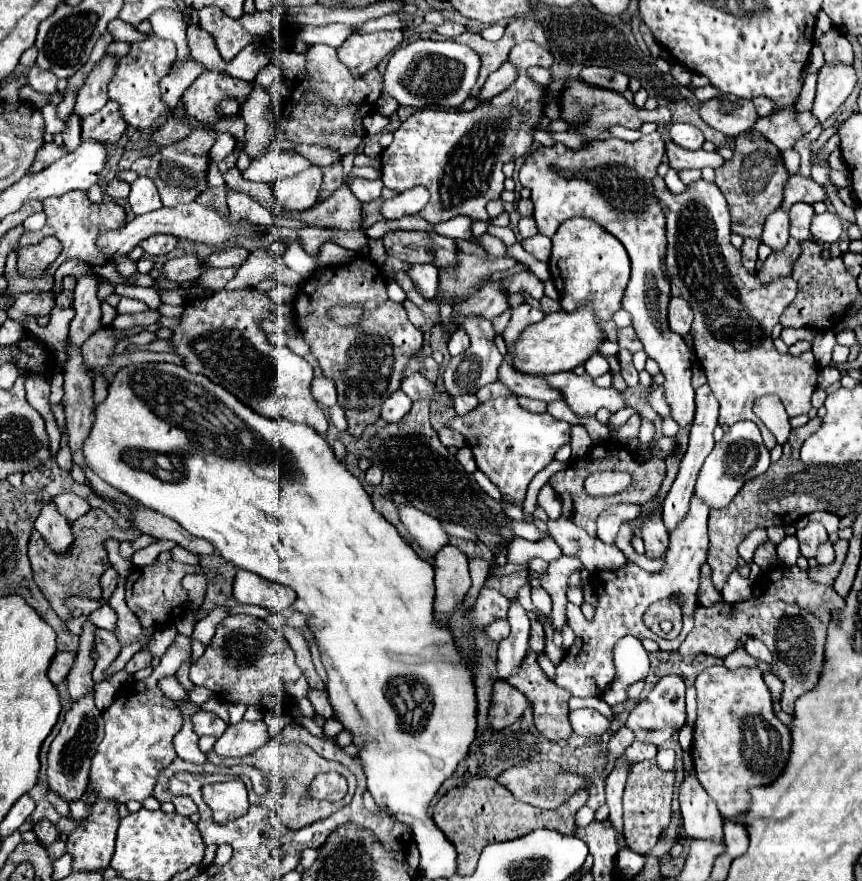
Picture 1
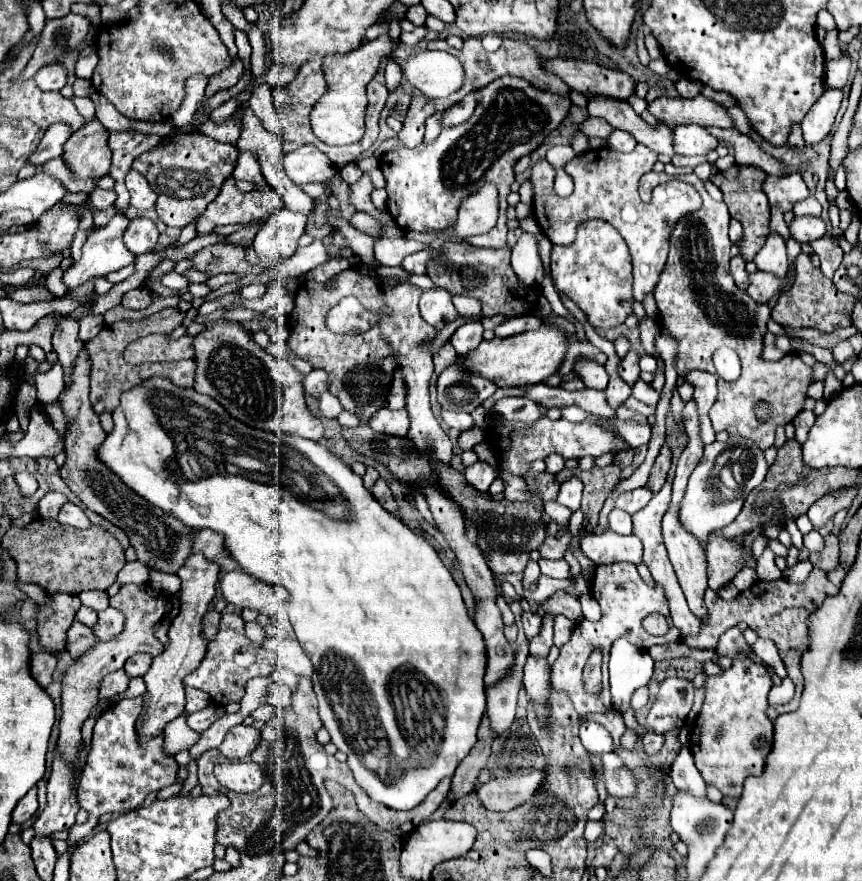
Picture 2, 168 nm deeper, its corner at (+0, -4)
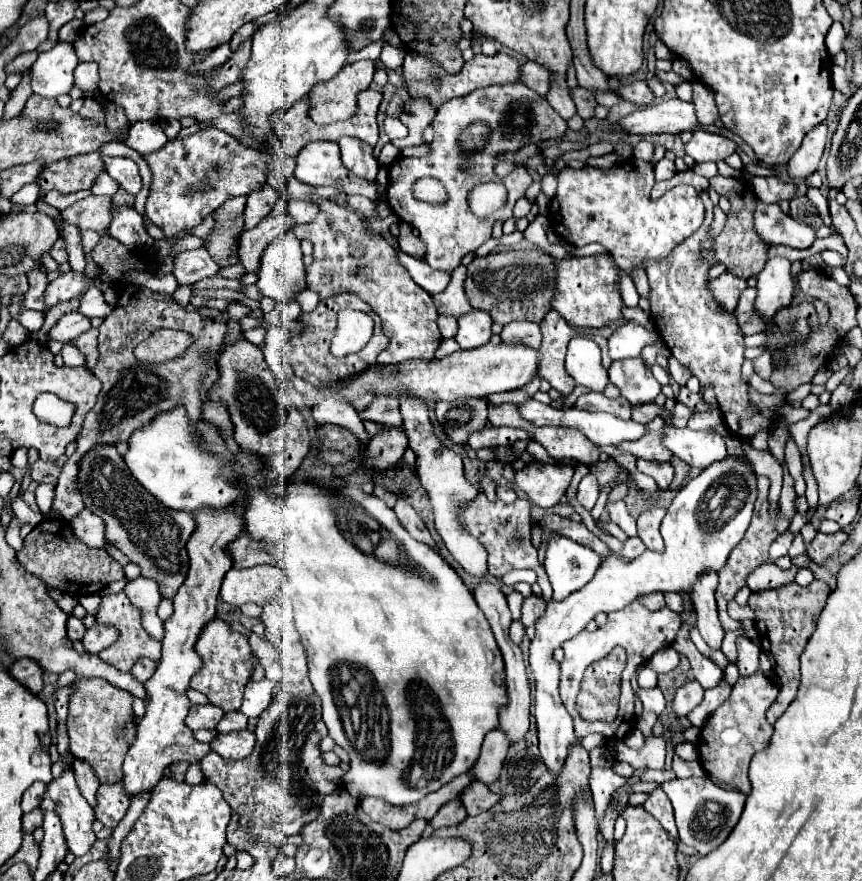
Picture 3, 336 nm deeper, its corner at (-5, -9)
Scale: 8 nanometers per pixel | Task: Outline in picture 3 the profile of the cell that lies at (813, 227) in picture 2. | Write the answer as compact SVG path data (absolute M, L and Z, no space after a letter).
M757 204L755 228L771 246L785 244L797 250L805 250L811 248L811 244L815 242L815 228L789 218L777 204Z

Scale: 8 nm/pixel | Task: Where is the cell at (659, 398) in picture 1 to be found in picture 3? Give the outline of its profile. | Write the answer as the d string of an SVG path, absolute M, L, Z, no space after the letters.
M625 358L609 366L609 380L621 390L633 406L655 402L661 392L661 384L651 376L651 370L641 358Z

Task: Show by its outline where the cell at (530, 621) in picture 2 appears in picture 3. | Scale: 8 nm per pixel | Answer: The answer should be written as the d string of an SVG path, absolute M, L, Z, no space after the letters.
M537 596L525 598L523 608L521 608L521 622L523 622L523 626L525 628L535 626L537 618L541 618L545 614L545 606L547 606L547 602L543 598L537 598Z

